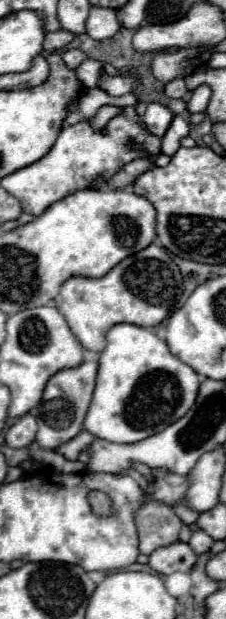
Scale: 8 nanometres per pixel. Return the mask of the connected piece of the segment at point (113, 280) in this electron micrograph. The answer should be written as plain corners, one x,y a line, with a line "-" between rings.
158,243
144,251
126,257
104,277
70,277
62,287
54,305
66,317
68,327
84,349
100,353
106,345
106,333
112,325
132,323
140,327
154,327
168,317
182,295
182,275
178,265

